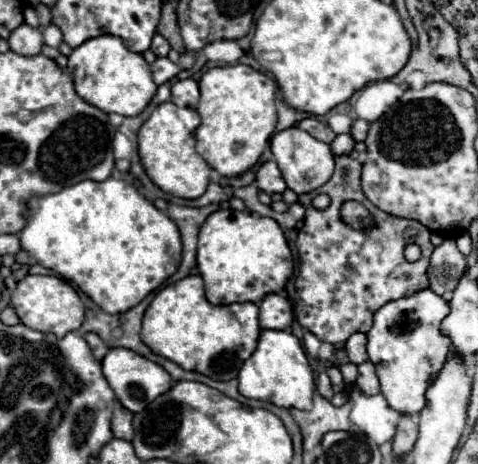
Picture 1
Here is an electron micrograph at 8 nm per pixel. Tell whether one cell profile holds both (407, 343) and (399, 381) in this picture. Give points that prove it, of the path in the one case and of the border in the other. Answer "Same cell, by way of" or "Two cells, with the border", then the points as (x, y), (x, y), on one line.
Same cell, by way of (402, 362)

